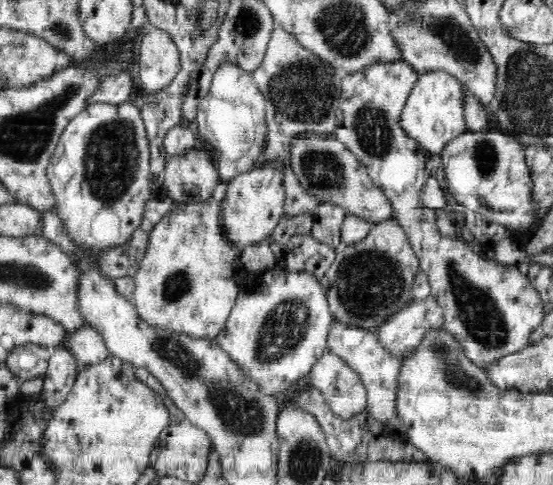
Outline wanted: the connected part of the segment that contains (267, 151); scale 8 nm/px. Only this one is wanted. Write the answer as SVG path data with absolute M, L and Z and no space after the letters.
M275 26L273 34L270 36L268 46L261 64L253 69L252 78L254 83L259 87L259 91L265 98L266 109L266 140L263 151L260 152L258 166L267 166L273 162L280 162L280 172L282 173L282 183L284 186L283 211L287 217L295 217L298 215L313 214L319 204L318 199L310 195L300 182L297 175L291 168L289 142L293 137L303 134L303 132L315 132L319 134L334 134L336 130L336 116L338 115L338 102L340 100L341 82L343 73L335 69L331 64L315 56L306 48L303 48L299 41L290 32L283 30L281 27Z

